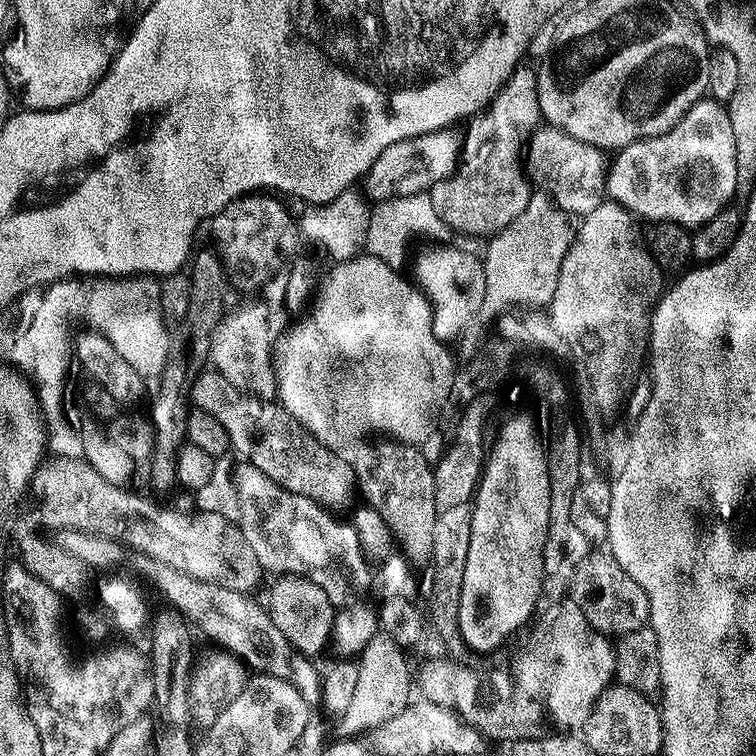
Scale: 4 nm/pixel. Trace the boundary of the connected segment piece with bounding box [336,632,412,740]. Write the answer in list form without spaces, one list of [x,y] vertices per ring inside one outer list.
[[[383,632],[371,635],[358,656],[358,679],[350,703],[337,723],[339,725],[336,732],[339,739],[355,737],[352,735],[358,729],[366,732],[385,721],[393,720],[408,705],[408,696],[412,691],[412,676],[410,672],[408,674],[408,664],[402,652],[403,649]]]

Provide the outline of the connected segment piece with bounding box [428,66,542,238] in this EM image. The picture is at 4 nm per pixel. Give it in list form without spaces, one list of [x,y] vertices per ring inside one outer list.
[[[517,67],[490,105],[492,120],[496,123],[493,140],[482,145],[469,160],[467,157],[451,176],[438,181],[428,192],[438,217],[453,233],[491,238],[509,226],[530,202],[534,188],[526,175],[522,157],[532,133],[541,127],[542,117],[538,102],[537,69],[524,67]]]

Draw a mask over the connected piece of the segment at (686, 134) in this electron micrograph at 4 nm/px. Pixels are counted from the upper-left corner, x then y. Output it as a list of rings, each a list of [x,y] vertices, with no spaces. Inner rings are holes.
[[[711,98],[699,100],[670,131],[663,132],[660,136],[651,136],[648,140],[639,140],[633,144],[628,144],[625,148],[619,149],[619,151],[615,153],[615,156],[616,161],[613,159],[608,169],[607,195],[611,197],[613,201],[616,201],[622,207],[628,209],[634,217],[641,218],[641,216],[645,216],[645,221],[648,222],[669,220],[670,222],[678,222],[685,226],[699,226],[710,222],[719,212],[729,207],[729,205],[733,203],[732,195],[738,192],[738,162],[736,161],[734,126],[732,125],[732,117],[729,109],[719,100],[713,100]]]

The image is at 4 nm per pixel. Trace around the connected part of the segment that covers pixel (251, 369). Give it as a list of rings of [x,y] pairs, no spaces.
[[[264,302],[250,304],[236,314],[225,315],[212,333],[210,364],[222,377],[232,382],[238,390],[263,401],[275,401],[276,365],[272,362],[274,331],[268,317],[269,305]]]

